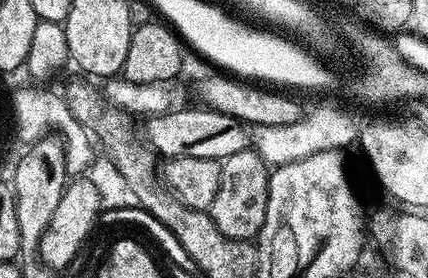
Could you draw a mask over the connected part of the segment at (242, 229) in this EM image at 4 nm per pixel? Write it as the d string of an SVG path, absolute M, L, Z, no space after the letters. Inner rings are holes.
M251 148L234 152L234 156L226 156L220 162L220 183L210 213L214 224L225 237L252 240L259 235L262 224L266 220L269 177L268 163L263 162Z

